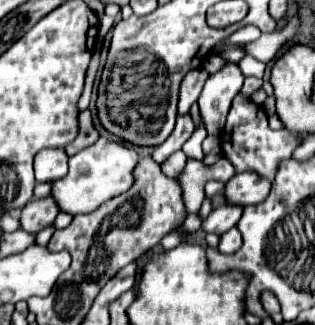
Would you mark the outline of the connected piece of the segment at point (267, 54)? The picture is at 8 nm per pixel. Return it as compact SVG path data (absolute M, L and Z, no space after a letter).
M291 19L289 25L287 25L283 31L277 31L277 33L263 33L257 41L247 43L247 45L245 45L245 51L247 51L251 57L255 57L255 59L267 63L269 59L273 59L273 57L277 55L277 51L279 51L281 45L293 41L295 31L297 31L297 19Z

